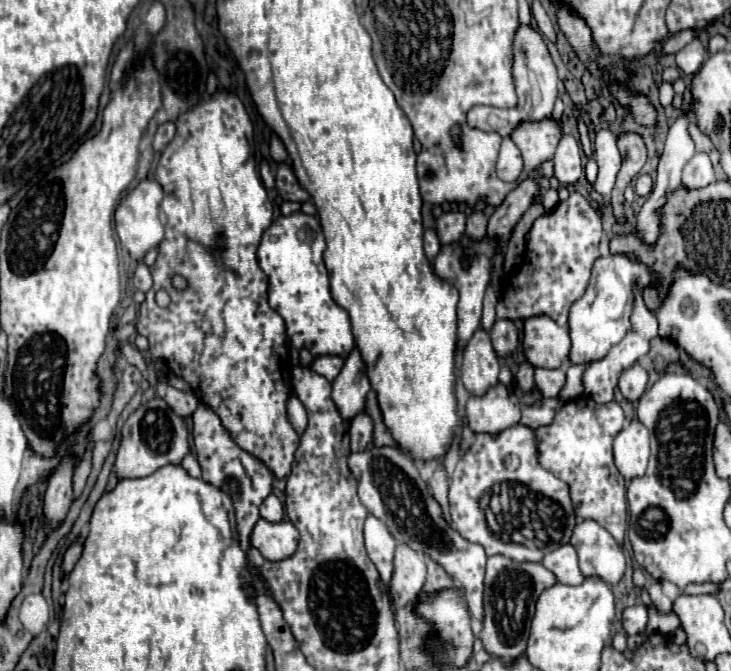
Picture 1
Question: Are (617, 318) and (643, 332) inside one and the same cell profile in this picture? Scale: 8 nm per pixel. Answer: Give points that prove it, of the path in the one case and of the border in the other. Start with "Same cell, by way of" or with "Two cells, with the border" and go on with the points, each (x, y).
Two cells, with the border (604, 356), (607, 356), (608, 352), (616, 344), (619, 344), (628, 332), (633, 330), (631, 317), (635, 308), (635, 299), (638, 294), (642, 294)

